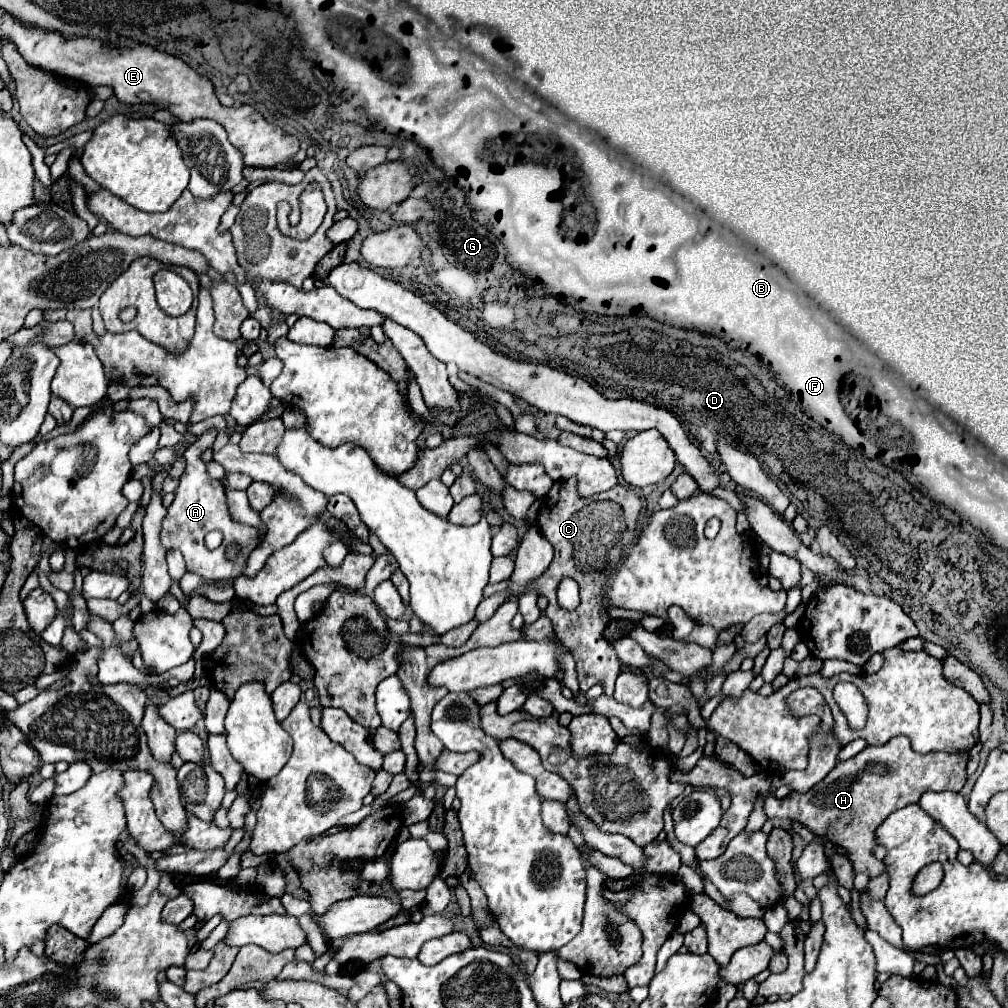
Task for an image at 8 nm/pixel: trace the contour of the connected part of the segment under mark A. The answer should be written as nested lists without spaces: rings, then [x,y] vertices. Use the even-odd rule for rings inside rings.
[[[211,428],[205,434],[201,434],[185,450],[183,458],[187,460],[187,466],[185,466],[185,472],[181,474],[181,478],[179,478],[179,486],[175,490],[175,500],[167,508],[167,516],[163,518],[161,546],[165,550],[171,550],[171,548],[181,550],[189,572],[197,572],[197,574],[201,574],[201,576],[205,576],[209,580],[211,578],[213,580],[217,580],[217,578],[223,580],[223,578],[231,578],[231,576],[241,574],[241,562],[245,562],[249,552],[257,546],[257,530],[251,528],[251,526],[245,526],[245,524],[239,524],[239,522],[231,520],[231,516],[227,512],[227,502],[225,502],[225,488],[223,488],[223,484],[219,480],[209,476],[207,466],[201,460],[201,454],[207,448],[213,446],[215,438],[217,438],[217,430]],[[211,530],[219,530],[223,534],[223,542],[215,550],[209,550],[209,548],[205,548],[205,544],[201,544],[205,534],[211,532]],[[229,542],[241,542],[241,554],[235,560],[227,560],[225,558],[225,546]]]

